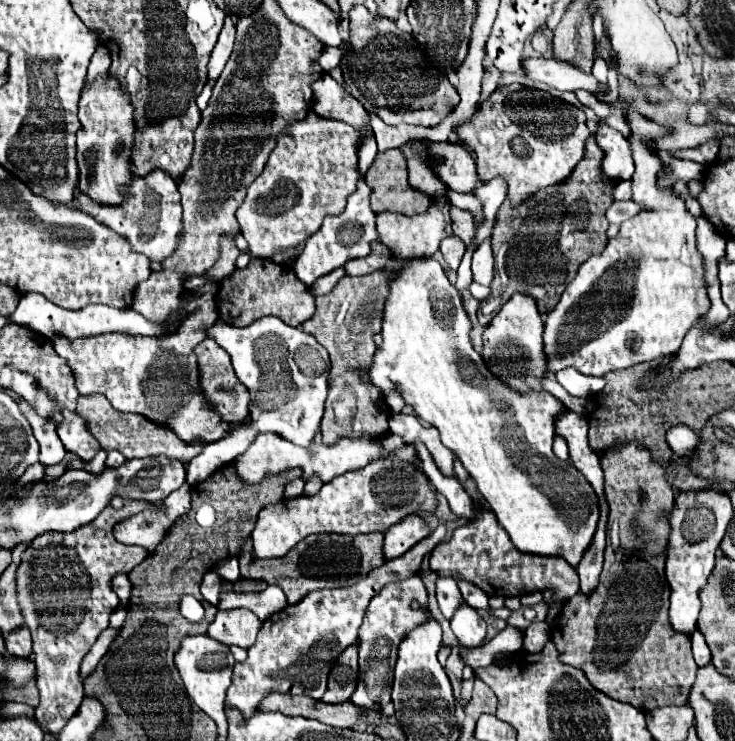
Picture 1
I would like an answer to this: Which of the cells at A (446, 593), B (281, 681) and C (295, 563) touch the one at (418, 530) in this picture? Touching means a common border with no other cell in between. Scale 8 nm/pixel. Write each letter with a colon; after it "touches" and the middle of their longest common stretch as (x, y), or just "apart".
A: apart
B: touches (409, 549)
C: touches (382, 547)

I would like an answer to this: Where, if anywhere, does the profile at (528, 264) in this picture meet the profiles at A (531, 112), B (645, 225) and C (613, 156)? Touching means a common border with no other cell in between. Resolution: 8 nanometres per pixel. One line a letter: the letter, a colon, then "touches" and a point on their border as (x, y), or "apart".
A: touches (554, 186)
B: touches (575, 276)
C: touches (601, 161)

